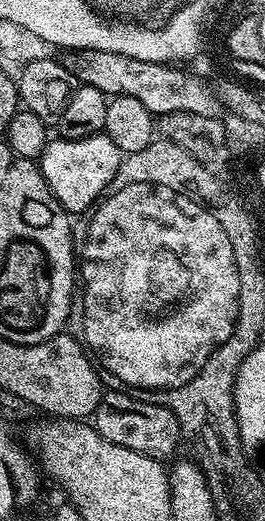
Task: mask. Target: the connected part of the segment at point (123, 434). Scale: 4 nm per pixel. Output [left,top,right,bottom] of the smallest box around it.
[92,389,182,460]

